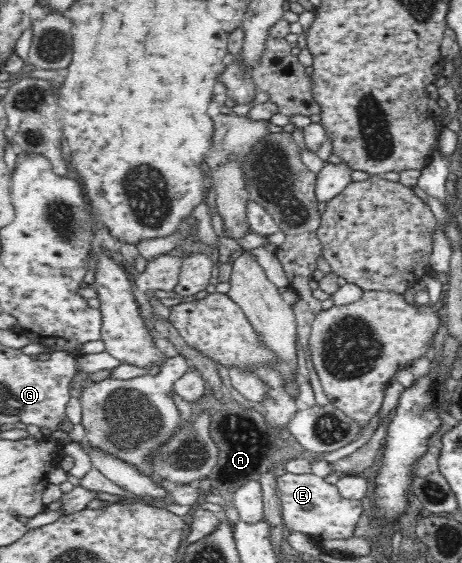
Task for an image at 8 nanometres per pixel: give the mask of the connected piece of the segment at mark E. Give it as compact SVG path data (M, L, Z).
M283 472L277 476L277 494L282 506L282 519L288 530L300 531L314 543L332 541L332 539L350 539L354 537L356 523L362 517L362 501L346 499L340 495L336 485L328 483L314 473Z

